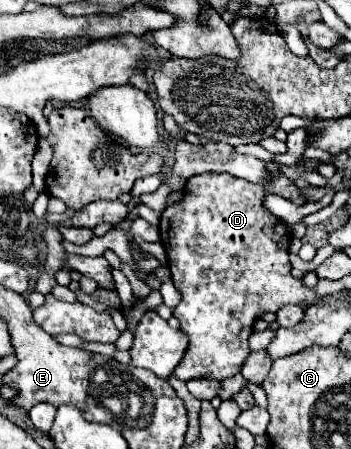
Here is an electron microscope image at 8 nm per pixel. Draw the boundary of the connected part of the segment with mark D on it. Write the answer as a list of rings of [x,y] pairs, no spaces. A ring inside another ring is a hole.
[[[201,173],[187,179],[181,201],[165,207],[165,211],[161,213],[159,231],[161,231],[161,243],[167,249],[173,283],[181,291],[181,303],[173,309],[173,315],[179,319],[181,329],[185,333],[171,329],[165,319],[161,319],[157,313],[147,311],[135,331],[133,347],[129,349],[133,367],[149,369],[161,379],[167,379],[173,373],[181,381],[199,379],[199,377],[215,377],[223,381],[239,373],[247,355],[251,353],[247,339],[259,315],[267,311],[277,311],[281,309],[281,305],[297,305],[303,301],[315,305],[319,301],[315,289],[307,289],[299,279],[291,275],[291,263],[289,263],[291,229],[263,205],[263,199],[271,193],[283,199],[291,199],[293,203],[299,205],[307,203],[307,199],[301,193],[301,189],[297,189],[297,185],[285,175],[277,177],[267,175],[265,181],[269,183],[269,187],[249,183],[229,173]]]

